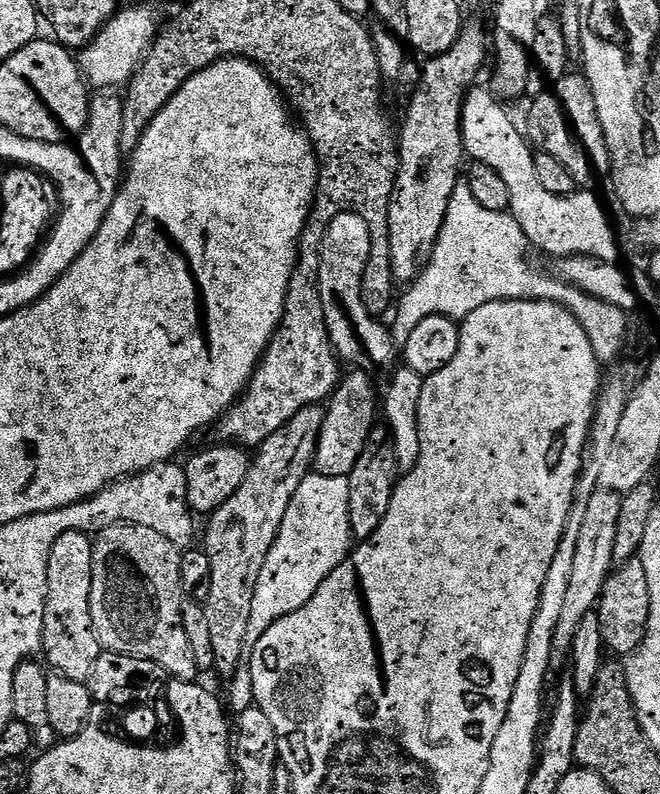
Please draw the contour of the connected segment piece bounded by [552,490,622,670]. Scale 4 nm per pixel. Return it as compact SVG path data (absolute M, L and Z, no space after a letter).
M597 490L590 498L590 506L586 510L586 519L582 522L582 531L578 534L578 547L574 557L574 571L570 577L570 587L566 593L566 603L562 610L562 618L558 621L558 630L554 632L554 650L552 651L552 667L559 670L569 663L572 655L574 634L582 626L582 618L590 614L599 605L600 596L608 577L617 563L615 539L618 538L618 522L620 514L621 493Z

